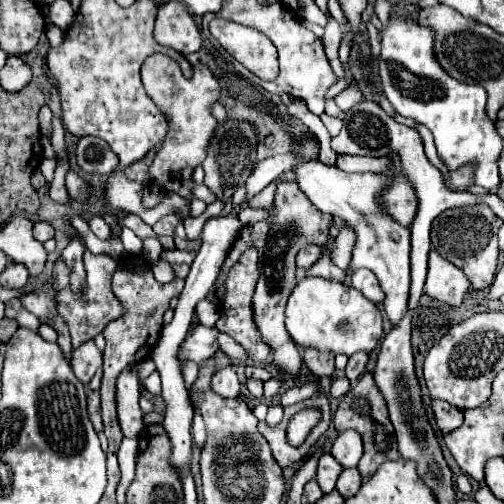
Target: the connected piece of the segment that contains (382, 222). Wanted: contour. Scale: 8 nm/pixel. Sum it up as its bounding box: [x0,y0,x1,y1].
[291,159,409,327]

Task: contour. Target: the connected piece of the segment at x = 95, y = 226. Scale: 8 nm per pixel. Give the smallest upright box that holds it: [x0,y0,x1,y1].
[89,217,111,239]

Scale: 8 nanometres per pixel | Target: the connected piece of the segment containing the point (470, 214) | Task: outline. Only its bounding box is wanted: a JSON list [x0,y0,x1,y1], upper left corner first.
[431,203,503,291]

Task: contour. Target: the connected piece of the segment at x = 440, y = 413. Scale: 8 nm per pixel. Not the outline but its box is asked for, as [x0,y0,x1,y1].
[431,399,463,435]

